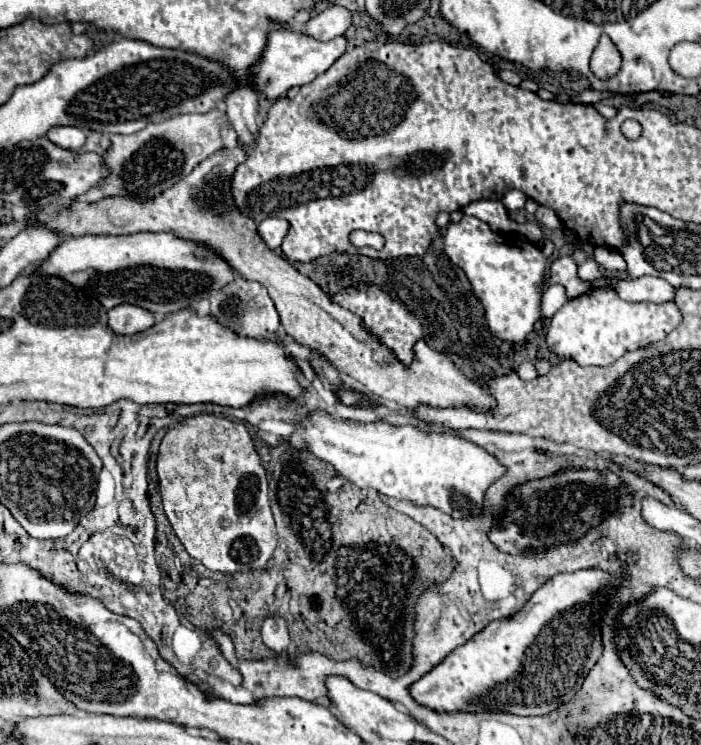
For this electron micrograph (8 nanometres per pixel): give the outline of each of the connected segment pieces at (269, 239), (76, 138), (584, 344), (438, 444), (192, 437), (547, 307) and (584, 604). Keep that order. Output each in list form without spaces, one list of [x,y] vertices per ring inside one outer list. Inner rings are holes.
[[[266,218],[258,224],[258,234],[270,250],[276,250],[282,244],[282,238],[286,236],[286,220]]]
[[[54,126],[48,130],[46,136],[54,144],[58,144],[62,148],[70,148],[72,152],[80,150],[84,140],[86,140],[86,132],[82,128],[70,128],[70,126]]]
[[[590,288],[582,296],[568,300],[550,320],[546,344],[564,358],[574,358],[582,366],[608,366],[624,352],[638,350],[652,342],[664,340],[682,322],[682,312],[674,302],[624,302],[612,290]]]
[[[314,412],[304,418],[292,432],[290,444],[294,448],[304,448],[312,452],[316,458],[330,462],[344,478],[354,482],[360,488],[374,488],[380,494],[394,498],[408,498],[416,504],[430,504],[440,508],[442,512],[462,518],[470,514],[478,514],[482,508],[484,490],[504,474],[504,468],[480,446],[454,438],[452,434],[424,434],[414,426],[390,426],[386,422],[354,422],[354,420],[338,420],[326,412]]]
[[[198,414],[178,422],[162,438],[156,470],[164,512],[192,558],[200,560],[208,570],[230,574],[264,568],[268,564],[276,548],[276,528],[268,504],[267,471],[242,422],[232,422],[214,414]]]
[[[558,284],[550,286],[542,296],[542,318],[550,318],[566,300],[568,298],[566,298],[566,292],[562,286],[558,286]]]
[[[614,554],[604,568],[598,566],[550,578],[530,596],[520,612],[492,620],[484,630],[410,684],[410,696],[420,706],[442,714],[550,714],[576,696],[588,672],[602,658],[602,618],[608,610],[606,590],[630,578],[630,568],[632,564],[624,554]]]

